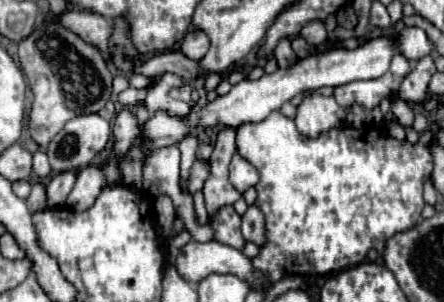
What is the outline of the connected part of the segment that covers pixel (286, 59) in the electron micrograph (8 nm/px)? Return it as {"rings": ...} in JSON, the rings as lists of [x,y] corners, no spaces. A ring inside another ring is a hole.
{"rings":[[[282,38],[282,40],[278,42],[278,46],[276,46],[276,50],[274,50],[274,58],[278,60],[278,66],[280,66],[280,68],[288,68],[290,64],[294,64],[294,62],[298,60],[296,54],[294,54],[294,50],[290,48],[288,38]]]}

